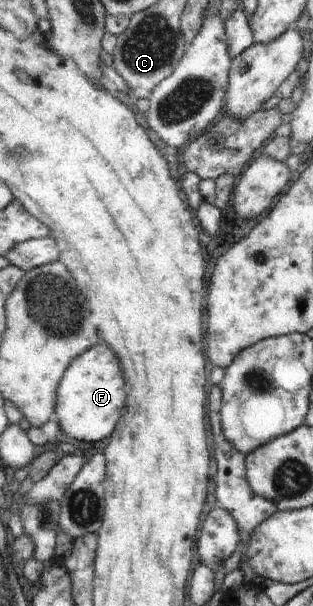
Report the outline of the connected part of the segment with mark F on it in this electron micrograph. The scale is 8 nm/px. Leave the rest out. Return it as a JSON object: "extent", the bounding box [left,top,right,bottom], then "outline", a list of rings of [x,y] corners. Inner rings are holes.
{"extent":[55,344,125,442],"outline":[[[96,344],[71,360],[61,377],[55,394],[57,424],[75,440],[97,442],[109,438],[123,416],[125,408],[125,376],[117,356],[105,344]]]}

